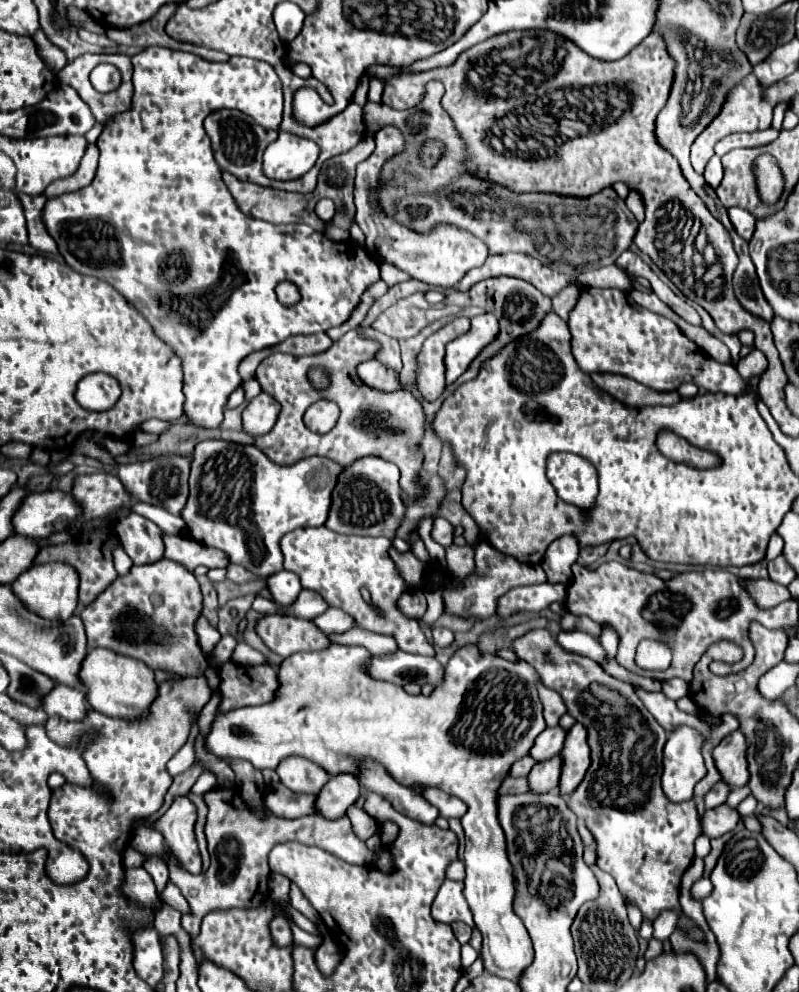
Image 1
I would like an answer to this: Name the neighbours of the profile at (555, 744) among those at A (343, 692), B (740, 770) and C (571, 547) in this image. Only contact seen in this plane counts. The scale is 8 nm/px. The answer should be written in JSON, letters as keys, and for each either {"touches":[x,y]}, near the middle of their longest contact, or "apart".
{"A":{"touches":[535,739]},"B":"apart","C":"apart"}

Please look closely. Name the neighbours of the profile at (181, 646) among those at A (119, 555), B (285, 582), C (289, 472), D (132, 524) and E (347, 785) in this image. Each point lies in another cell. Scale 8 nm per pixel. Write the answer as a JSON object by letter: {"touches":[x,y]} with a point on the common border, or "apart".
{"A":{"touches":[127,572]},"B":"apart","C":{"touches":[178,562]},"D":{"touches":[149,562]},"E":"apart"}

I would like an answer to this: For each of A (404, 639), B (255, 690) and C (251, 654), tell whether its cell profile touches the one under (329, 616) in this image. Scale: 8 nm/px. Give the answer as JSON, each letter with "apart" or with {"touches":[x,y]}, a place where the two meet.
{"A":{"touches":[344,611]},"B":"apart","C":"apart"}

